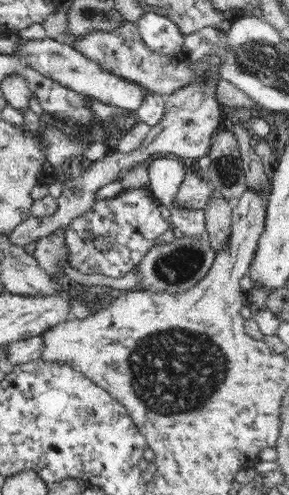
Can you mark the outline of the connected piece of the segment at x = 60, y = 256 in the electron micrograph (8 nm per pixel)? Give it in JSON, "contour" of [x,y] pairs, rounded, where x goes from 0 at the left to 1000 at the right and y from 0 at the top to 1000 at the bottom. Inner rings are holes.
{"contour":[[[221,463],[187,465],[170,477],[128,485],[114,519],[170,558],[215,564],[204,531],[232,529],[235,521],[235,503],[221,495]]]}

